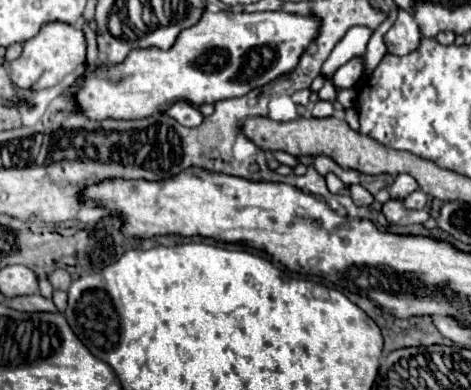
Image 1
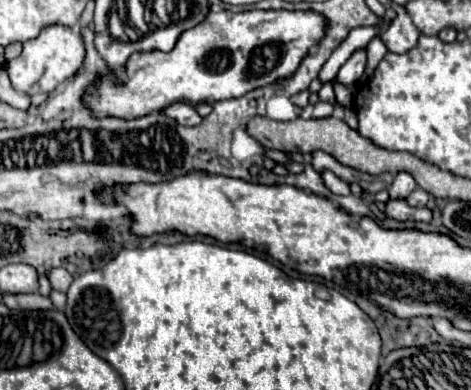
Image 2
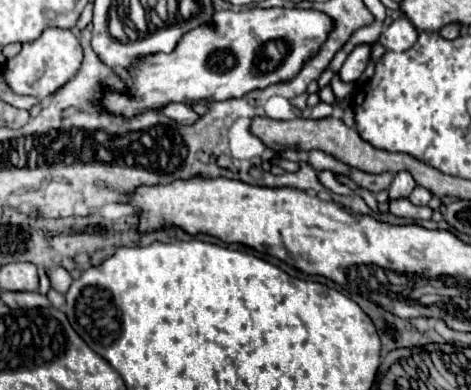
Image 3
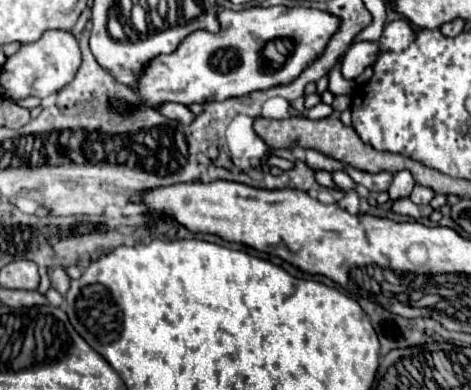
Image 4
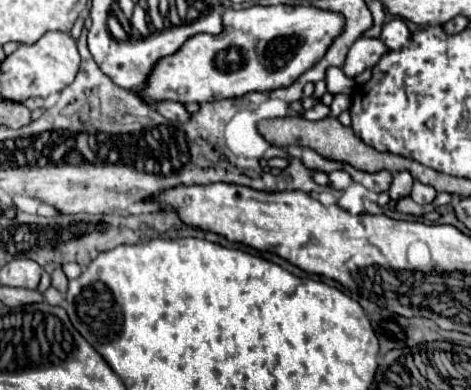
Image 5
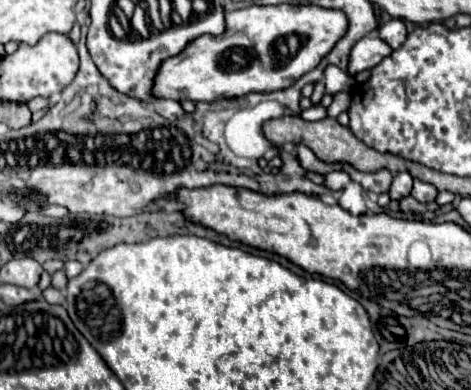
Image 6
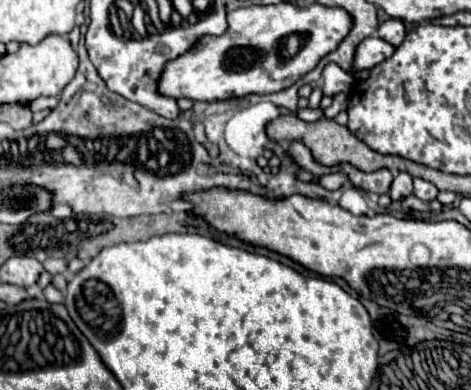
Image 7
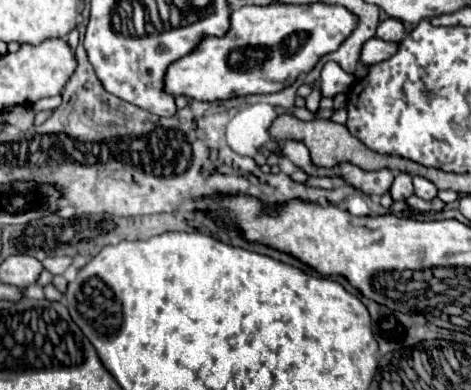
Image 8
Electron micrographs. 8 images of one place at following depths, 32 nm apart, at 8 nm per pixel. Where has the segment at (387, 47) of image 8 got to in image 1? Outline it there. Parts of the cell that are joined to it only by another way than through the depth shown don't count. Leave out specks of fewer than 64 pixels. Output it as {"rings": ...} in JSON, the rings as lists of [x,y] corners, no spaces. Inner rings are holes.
{"rings":[[[352,58],[350,62],[346,62],[344,66],[340,66],[334,76],[332,76],[332,82],[334,82],[334,88],[336,90],[344,90],[344,88],[352,88],[360,76],[362,76],[364,68],[362,68],[362,60],[360,58]]]}

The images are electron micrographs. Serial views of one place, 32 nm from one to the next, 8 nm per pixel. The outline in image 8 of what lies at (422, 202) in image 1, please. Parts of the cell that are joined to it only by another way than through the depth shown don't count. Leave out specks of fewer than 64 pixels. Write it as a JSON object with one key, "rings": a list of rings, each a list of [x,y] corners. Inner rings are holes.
{"rings":[[[416,176],[414,178],[414,194],[422,200],[434,200],[436,194],[438,194],[438,188],[430,180],[426,180],[422,176]]]}

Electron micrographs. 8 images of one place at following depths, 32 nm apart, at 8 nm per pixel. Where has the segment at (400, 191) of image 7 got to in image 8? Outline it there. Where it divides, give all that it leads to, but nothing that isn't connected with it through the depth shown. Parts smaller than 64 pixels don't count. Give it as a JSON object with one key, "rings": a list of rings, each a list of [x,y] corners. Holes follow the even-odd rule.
{"rings":[[[402,172],[394,178],[392,188],[390,188],[390,196],[392,200],[406,200],[408,196],[414,194],[414,186],[412,186],[412,176]]]}

